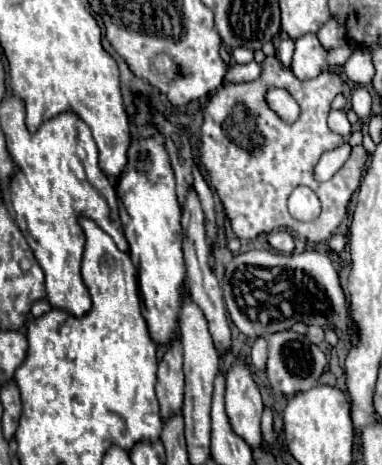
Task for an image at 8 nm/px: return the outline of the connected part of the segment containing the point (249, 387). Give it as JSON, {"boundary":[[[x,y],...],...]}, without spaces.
{"boundary":[[[236,355],[226,373],[226,413],[230,417],[232,429],[250,445],[258,447],[262,443],[260,415],[264,403],[260,389],[252,379],[248,363],[242,355]]]}

